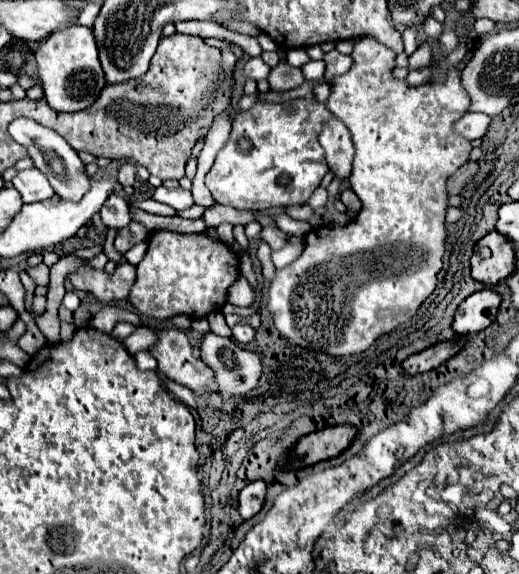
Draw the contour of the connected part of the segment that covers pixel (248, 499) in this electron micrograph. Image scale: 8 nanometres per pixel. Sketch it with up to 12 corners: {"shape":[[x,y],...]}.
{"shape":[[264,480],[240,492],[240,514],[248,520],[258,514],[266,498]]}

